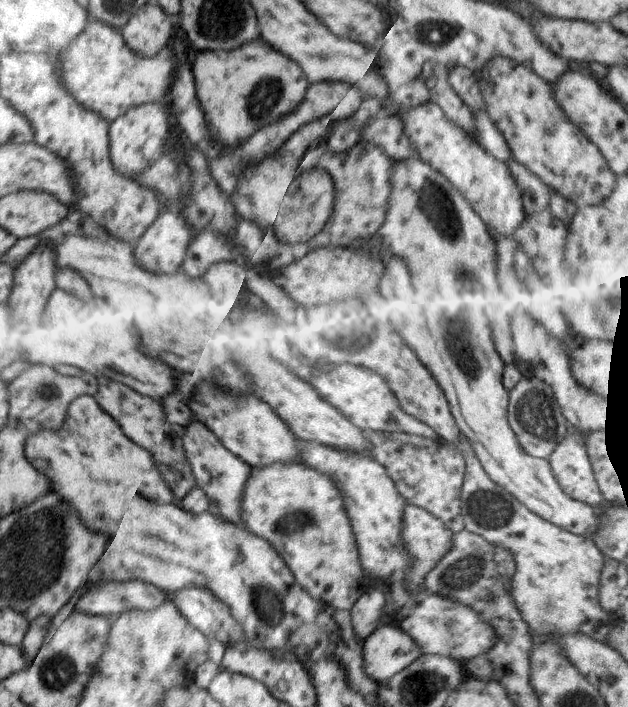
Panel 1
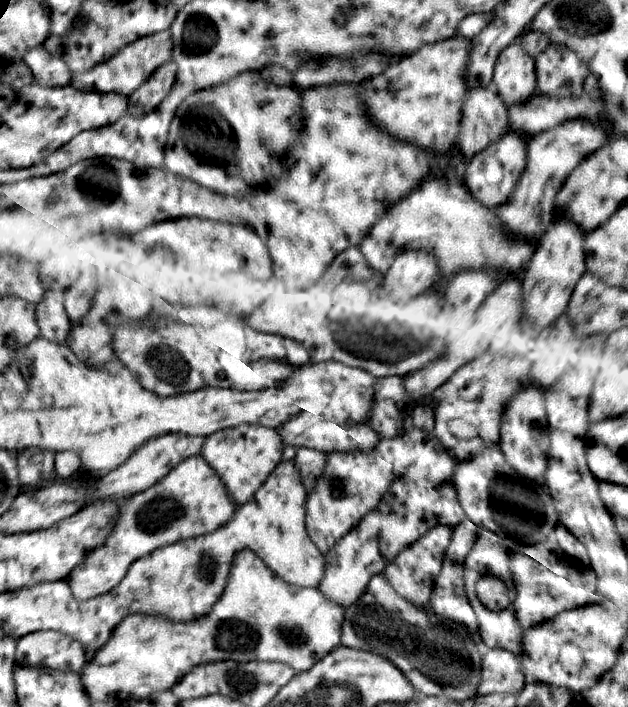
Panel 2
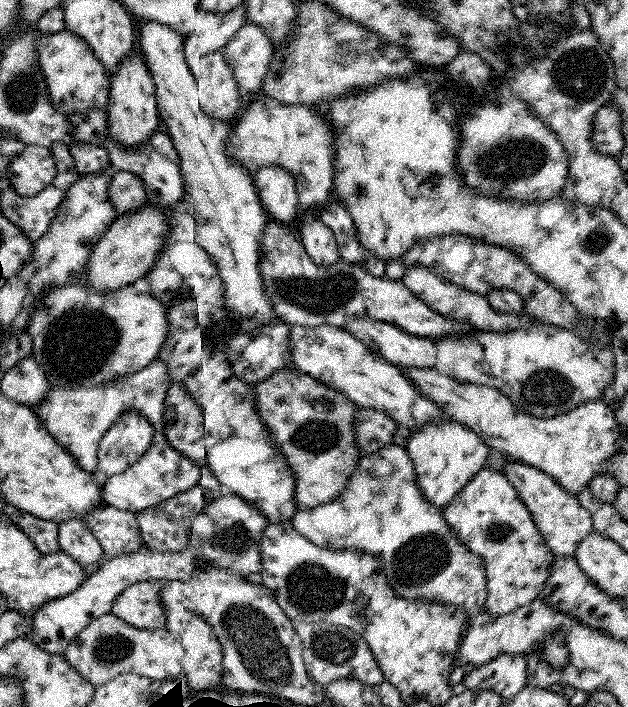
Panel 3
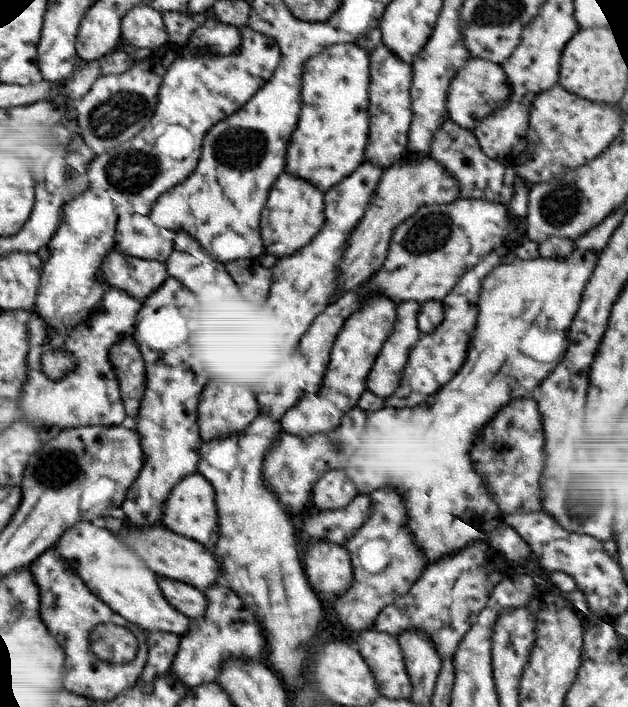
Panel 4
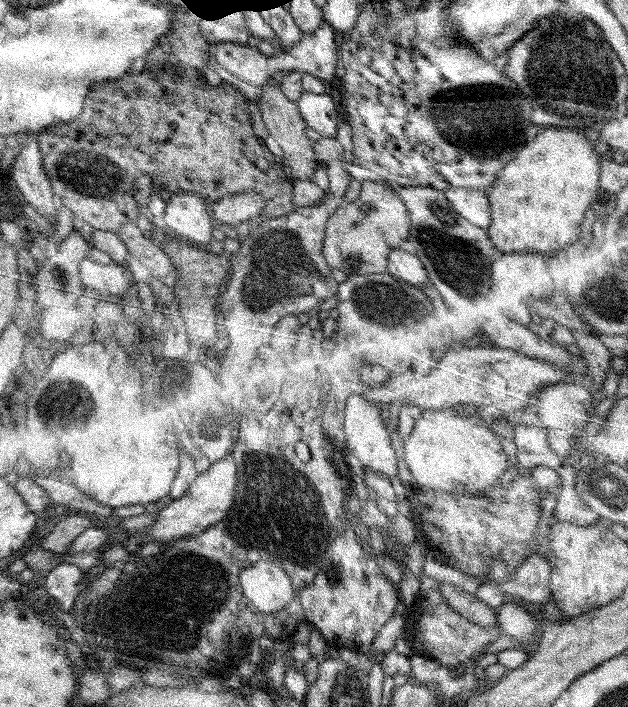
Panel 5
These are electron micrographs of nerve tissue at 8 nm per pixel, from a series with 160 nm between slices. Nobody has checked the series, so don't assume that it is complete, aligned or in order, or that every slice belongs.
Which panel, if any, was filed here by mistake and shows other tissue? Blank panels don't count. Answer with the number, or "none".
5

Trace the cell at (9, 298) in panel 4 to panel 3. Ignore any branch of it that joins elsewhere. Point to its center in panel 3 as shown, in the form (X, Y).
(116, 529)

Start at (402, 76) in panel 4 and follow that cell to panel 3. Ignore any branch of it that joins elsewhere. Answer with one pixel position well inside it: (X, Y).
(557, 516)

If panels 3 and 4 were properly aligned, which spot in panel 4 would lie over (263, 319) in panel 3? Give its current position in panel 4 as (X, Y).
(232, 455)

